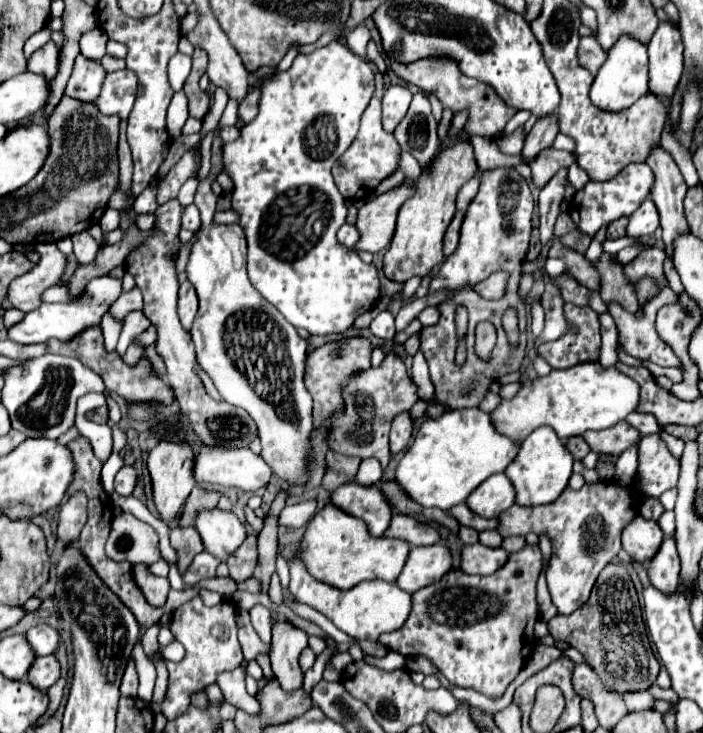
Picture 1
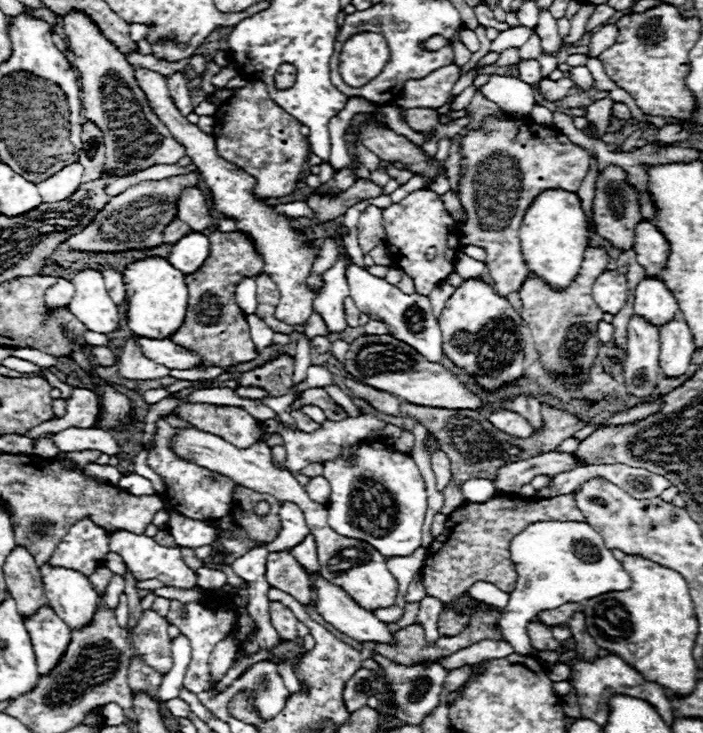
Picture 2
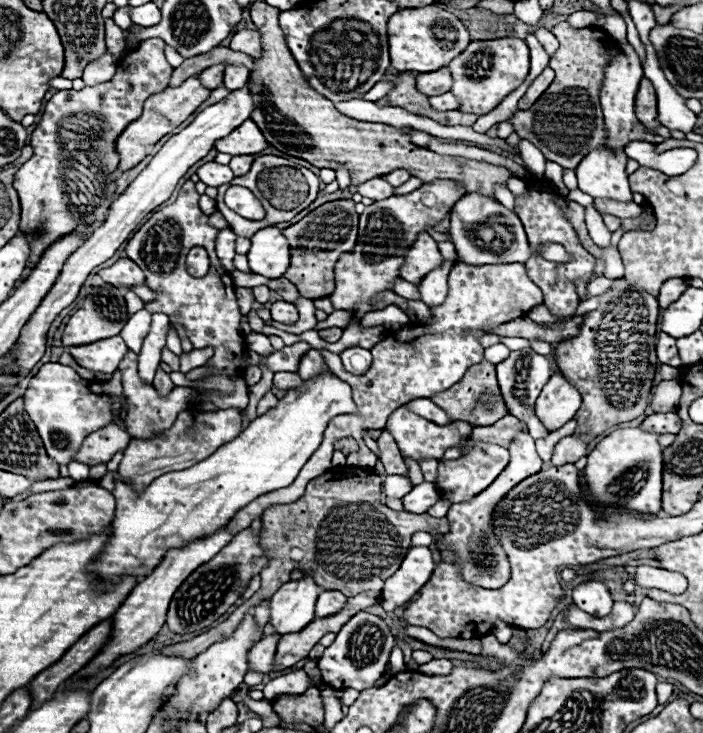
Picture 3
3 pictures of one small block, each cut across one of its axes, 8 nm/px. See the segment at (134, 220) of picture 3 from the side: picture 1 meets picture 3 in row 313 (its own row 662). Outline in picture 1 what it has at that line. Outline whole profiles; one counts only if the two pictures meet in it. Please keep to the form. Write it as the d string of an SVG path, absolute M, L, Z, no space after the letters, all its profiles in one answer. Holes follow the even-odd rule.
M56 656L36 658L28 672L28 682L40 692L46 692L52 684L58 682L58 678L60 678L60 662Z

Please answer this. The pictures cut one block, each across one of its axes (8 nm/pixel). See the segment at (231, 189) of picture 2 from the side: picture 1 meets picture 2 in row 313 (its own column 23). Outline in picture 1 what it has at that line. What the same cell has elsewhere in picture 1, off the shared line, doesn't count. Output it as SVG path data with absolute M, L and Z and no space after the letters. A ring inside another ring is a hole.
M38 244L36 252L40 252L40 262L36 268L20 278L16 278L8 286L8 300L14 308L28 312L36 310L42 304L44 290L56 286L66 270L66 256L60 254L56 244Z

